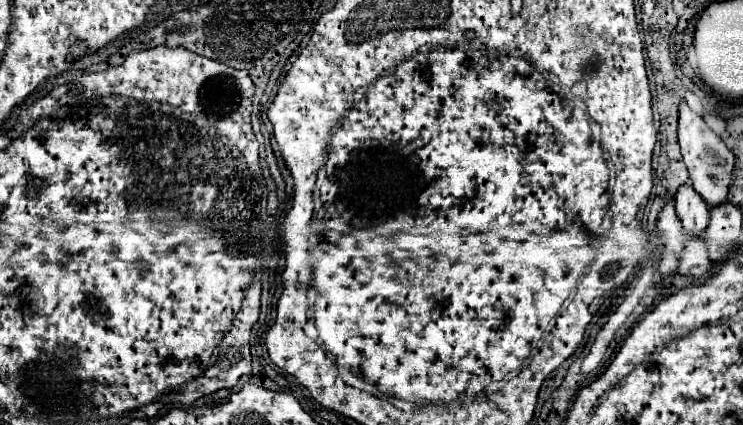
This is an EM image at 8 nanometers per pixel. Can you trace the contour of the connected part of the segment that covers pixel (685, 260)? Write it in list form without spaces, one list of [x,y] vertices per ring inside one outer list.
[[[690,236],[686,240],[678,272],[686,274],[686,276],[698,278],[698,276],[702,276],[702,274],[708,272],[710,264],[712,262],[708,258],[708,246],[706,246],[706,242],[702,238],[698,238],[698,236]]]

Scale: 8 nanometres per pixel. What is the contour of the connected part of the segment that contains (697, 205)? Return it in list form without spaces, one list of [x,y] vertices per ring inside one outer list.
[[[690,182],[682,184],[676,192],[676,212],[680,214],[682,226],[688,234],[704,236],[704,228],[708,226],[708,204],[700,194],[690,186]]]

